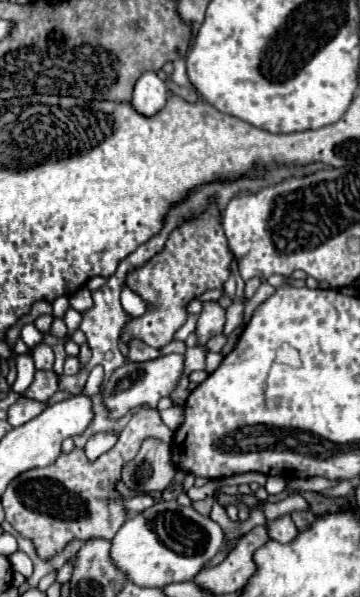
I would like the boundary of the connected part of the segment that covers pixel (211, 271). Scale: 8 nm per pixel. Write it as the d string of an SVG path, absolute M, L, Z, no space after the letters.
M208 210L194 222L174 230L168 238L168 244L164 246L164 252L154 256L142 268L130 272L126 278L128 288L132 288L148 302L148 312L140 318L132 318L124 326L120 334L122 342L130 344L132 340L142 340L152 348L166 346L174 332L186 322L186 304L206 290L222 288L230 276L230 264L232 252L218 222L216 210Z

